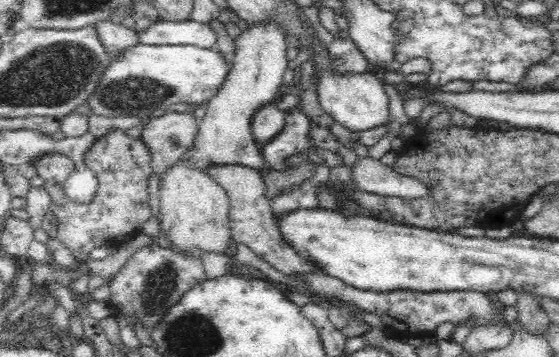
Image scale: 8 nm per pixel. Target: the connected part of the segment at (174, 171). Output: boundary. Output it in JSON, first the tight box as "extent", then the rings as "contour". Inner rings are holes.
{"extent":[159,153,231,255],"contour":[[[186,153],[161,175],[159,192],[161,198],[159,219],[161,235],[171,240],[175,246],[180,247],[183,250],[181,253],[186,253],[186,255],[191,255],[191,250],[196,248],[223,254],[231,237],[229,197],[223,187],[220,187],[205,171],[191,166],[189,156]]]}

